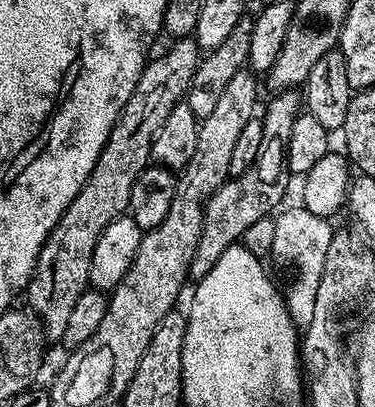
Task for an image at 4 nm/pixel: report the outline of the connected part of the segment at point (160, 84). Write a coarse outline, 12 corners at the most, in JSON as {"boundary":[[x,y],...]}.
{"boundary":[[197,40],[146,62],[39,253],[27,307],[60,341],[103,229],[128,212]]}

